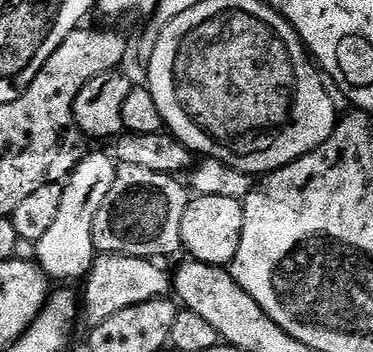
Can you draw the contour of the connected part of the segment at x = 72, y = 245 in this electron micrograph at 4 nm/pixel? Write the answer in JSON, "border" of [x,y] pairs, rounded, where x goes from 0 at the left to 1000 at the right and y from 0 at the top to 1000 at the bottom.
{"border":[[[225,438],[223,455],[169,520],[153,628],[142,628],[121,673],[94,693],[94,733],[129,795],[220,795],[244,773],[244,756],[260,733],[249,696],[249,628],[260,616],[260,594],[282,582],[282,560],[292,560],[292,537],[303,537],[303,514],[319,489],[311,455],[295,438],[287,440]]]}

